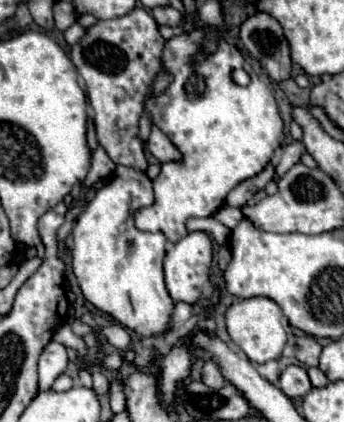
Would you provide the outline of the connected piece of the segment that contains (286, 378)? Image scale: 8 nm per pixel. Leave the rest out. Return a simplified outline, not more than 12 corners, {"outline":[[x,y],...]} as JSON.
{"outline":[[288,366],[278,386],[288,398],[312,388],[304,366]]}

